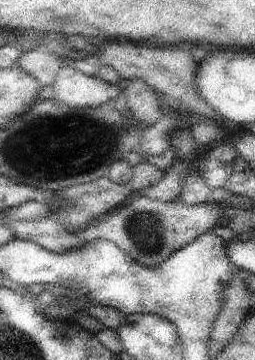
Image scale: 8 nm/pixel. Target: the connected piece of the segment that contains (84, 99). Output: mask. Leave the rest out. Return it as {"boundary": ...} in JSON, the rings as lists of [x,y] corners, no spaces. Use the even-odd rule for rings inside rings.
{"boundary":[[[64,65],[58,71],[53,87],[53,99],[80,109],[92,109],[108,101],[115,101],[123,90],[123,85],[112,85],[99,77],[88,76],[69,65]]]}

